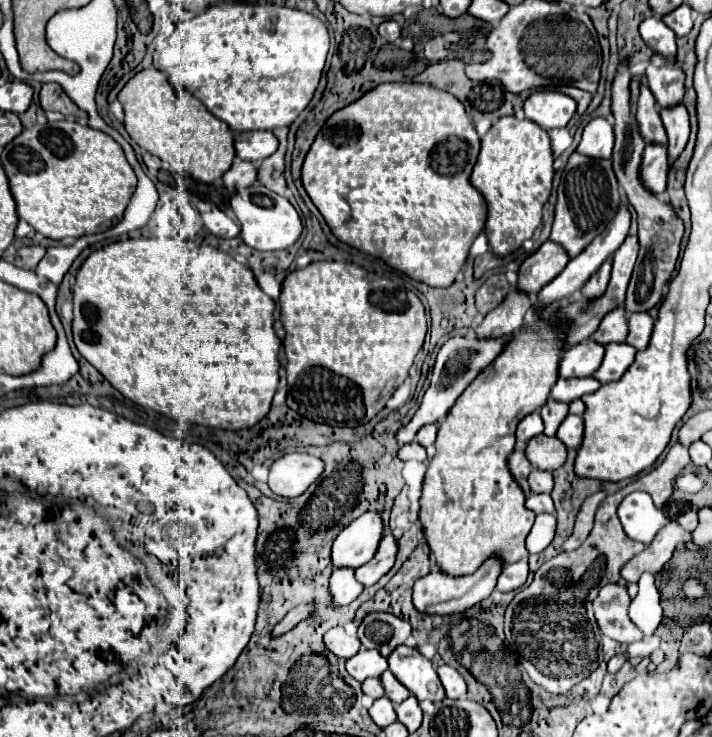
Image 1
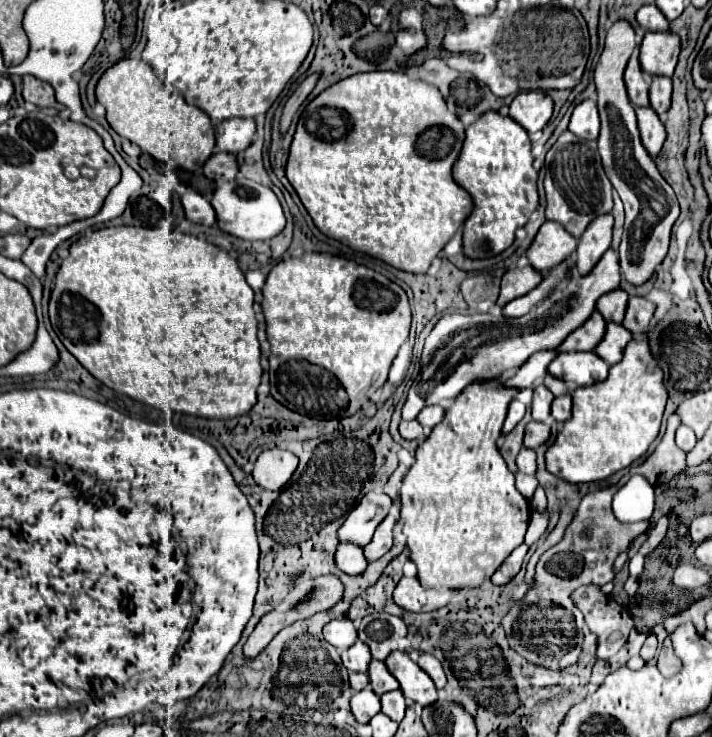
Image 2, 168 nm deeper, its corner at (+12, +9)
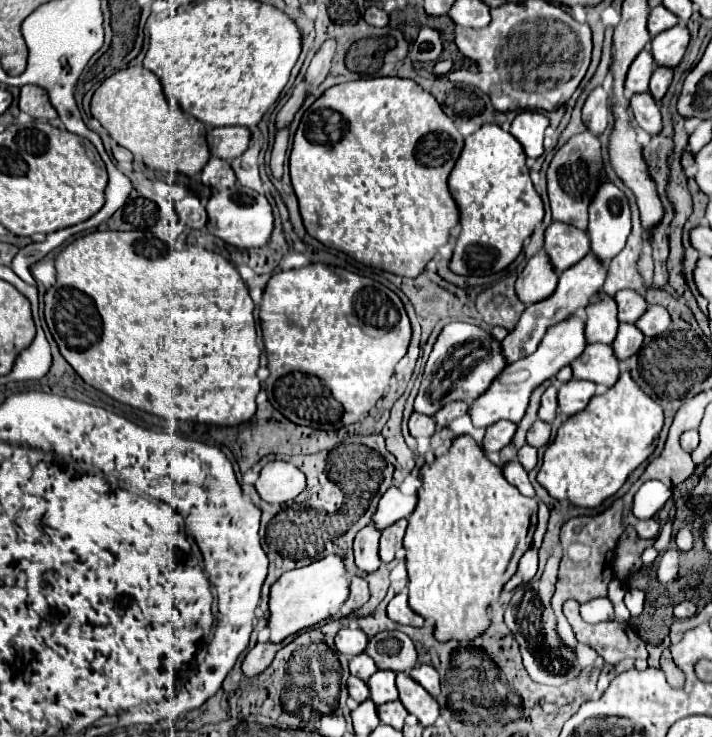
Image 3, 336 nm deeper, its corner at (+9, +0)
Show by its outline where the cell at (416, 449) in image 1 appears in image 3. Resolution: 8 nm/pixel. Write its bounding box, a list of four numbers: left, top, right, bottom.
[409,413,435,439]

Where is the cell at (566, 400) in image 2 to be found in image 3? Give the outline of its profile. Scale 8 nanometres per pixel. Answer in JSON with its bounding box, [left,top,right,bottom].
[559,379,597,415]

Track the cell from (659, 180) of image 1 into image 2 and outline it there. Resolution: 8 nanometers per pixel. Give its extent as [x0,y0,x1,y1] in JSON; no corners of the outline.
[636,108,666,158]

